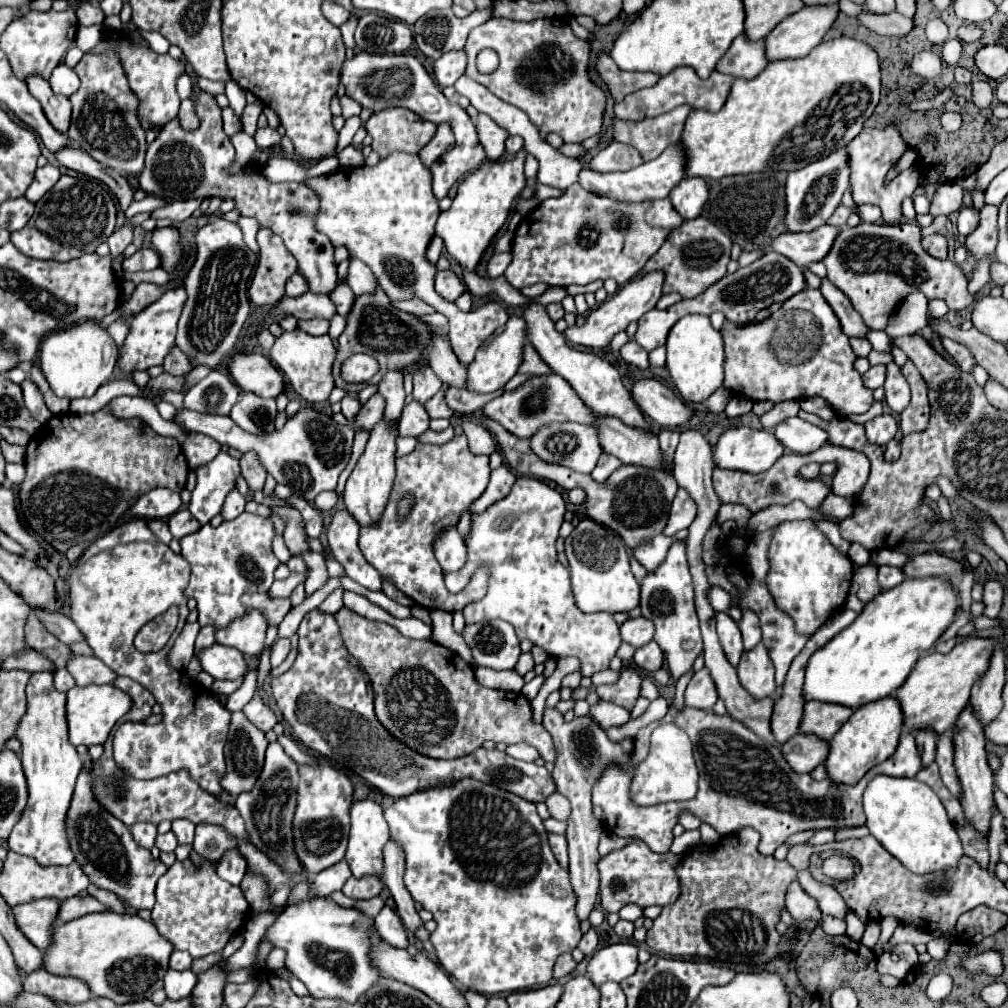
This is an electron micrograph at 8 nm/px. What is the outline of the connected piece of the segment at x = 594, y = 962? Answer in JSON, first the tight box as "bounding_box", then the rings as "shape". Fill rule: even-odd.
{"bounding_box":[587,943,637,987],"shape":[[[615,943],[593,953],[587,965],[587,977],[599,987],[607,981],[623,981],[637,971],[637,945]]]}

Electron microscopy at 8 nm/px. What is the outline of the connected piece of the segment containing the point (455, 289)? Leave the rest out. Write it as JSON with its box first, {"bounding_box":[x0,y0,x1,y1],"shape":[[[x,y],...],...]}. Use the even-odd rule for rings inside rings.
{"bounding_box":[435,269,465,301],"shape":[[[447,269],[447,271],[437,271],[435,291],[447,301],[455,301],[465,291],[465,285],[463,285],[463,281],[459,279],[459,275],[455,271]]]}

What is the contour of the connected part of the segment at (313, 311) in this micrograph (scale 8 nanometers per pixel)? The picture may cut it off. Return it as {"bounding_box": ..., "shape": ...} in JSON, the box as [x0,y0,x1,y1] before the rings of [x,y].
{"bounding_box":[269,293,337,321],"shape":[[[303,293],[301,297],[285,297],[279,305],[275,305],[275,309],[269,313],[269,319],[277,321],[283,315],[293,315],[297,319],[313,319],[313,317],[321,317],[331,321],[333,315],[337,313],[333,301],[329,297],[317,297],[317,293]]]}

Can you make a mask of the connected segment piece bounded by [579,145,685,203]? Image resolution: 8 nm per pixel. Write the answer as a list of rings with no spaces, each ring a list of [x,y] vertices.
[[[669,145],[657,159],[647,161],[625,173],[593,173],[591,169],[583,167],[579,173],[579,185],[589,193],[607,195],[609,199],[615,199],[615,201],[641,203],[641,201],[667,197],[669,189],[673,189],[683,177],[685,177],[685,169],[681,169],[681,153],[677,153],[677,145]]]

